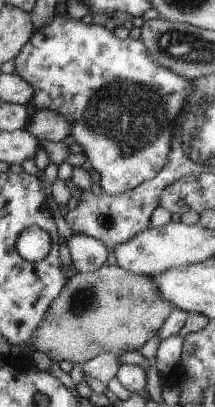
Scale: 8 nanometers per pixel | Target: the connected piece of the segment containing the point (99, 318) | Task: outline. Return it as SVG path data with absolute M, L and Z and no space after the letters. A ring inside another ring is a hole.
M105 263L90 273L77 273L65 283L57 298L48 306L36 330L32 348L47 354L52 360L69 360L73 364L86 363L99 353L119 355L138 351L150 338L158 334L158 330L174 308L172 302L161 296L150 276L136 275L116 264Z

